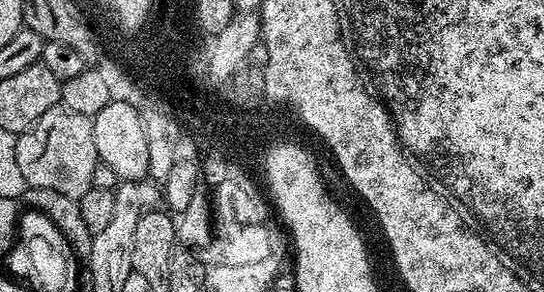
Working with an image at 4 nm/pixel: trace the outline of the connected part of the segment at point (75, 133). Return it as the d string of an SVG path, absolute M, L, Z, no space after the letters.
M62 104L50 108L26 132L16 135L16 159L25 187L50 188L79 200L92 189L94 168L100 161L94 148L92 119L82 116L82 112L67 110Z

